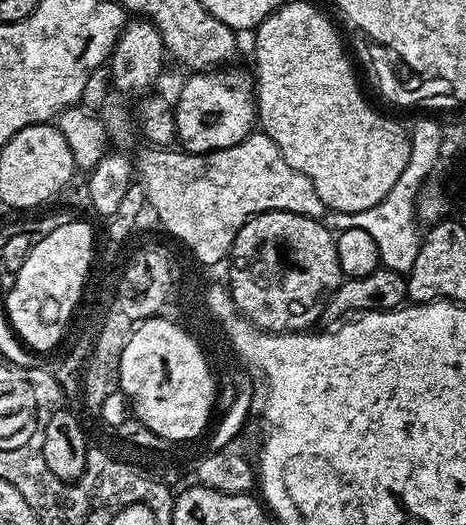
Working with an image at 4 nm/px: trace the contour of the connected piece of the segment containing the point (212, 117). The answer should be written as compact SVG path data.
M206 70L193 72L175 100L176 143L186 152L214 152L243 142L254 131L257 119L255 84L245 72Z

